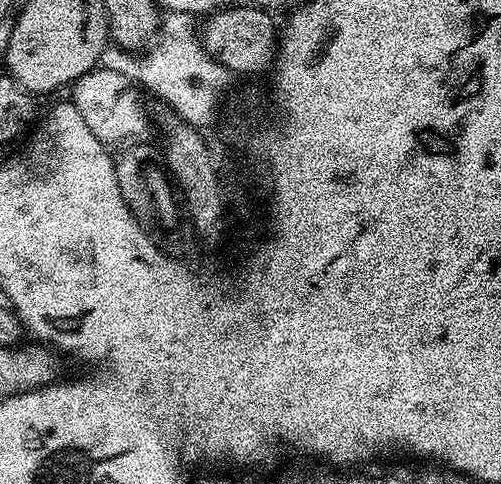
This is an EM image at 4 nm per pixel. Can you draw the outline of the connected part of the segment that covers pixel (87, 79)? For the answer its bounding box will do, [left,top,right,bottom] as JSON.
[71,69,149,144]

